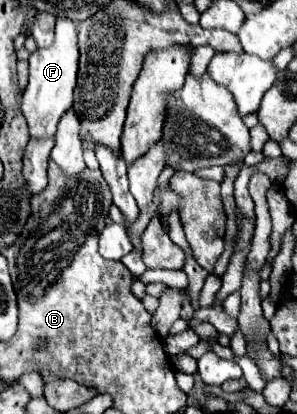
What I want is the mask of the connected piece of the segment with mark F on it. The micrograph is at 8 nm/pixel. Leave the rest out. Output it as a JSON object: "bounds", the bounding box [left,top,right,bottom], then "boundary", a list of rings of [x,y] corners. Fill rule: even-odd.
{"bounds":[22,20,78,138],"boundary":[[[56,20],[56,38],[48,48],[38,48],[30,54],[30,80],[22,98],[22,114],[28,120],[30,136],[44,138],[56,132],[58,120],[72,108],[72,92],[76,86],[78,74],[78,30],[72,20]]]}

